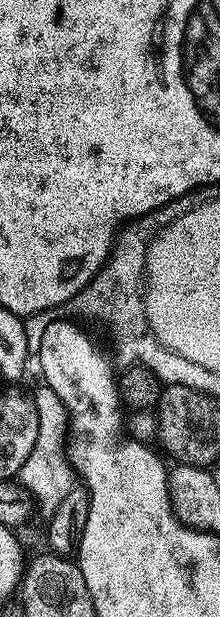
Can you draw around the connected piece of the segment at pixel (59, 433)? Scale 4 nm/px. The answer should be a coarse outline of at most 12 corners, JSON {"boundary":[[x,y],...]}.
{"boundary":[[37,389],[38,441],[18,483],[44,513],[74,486],[68,411]]}

